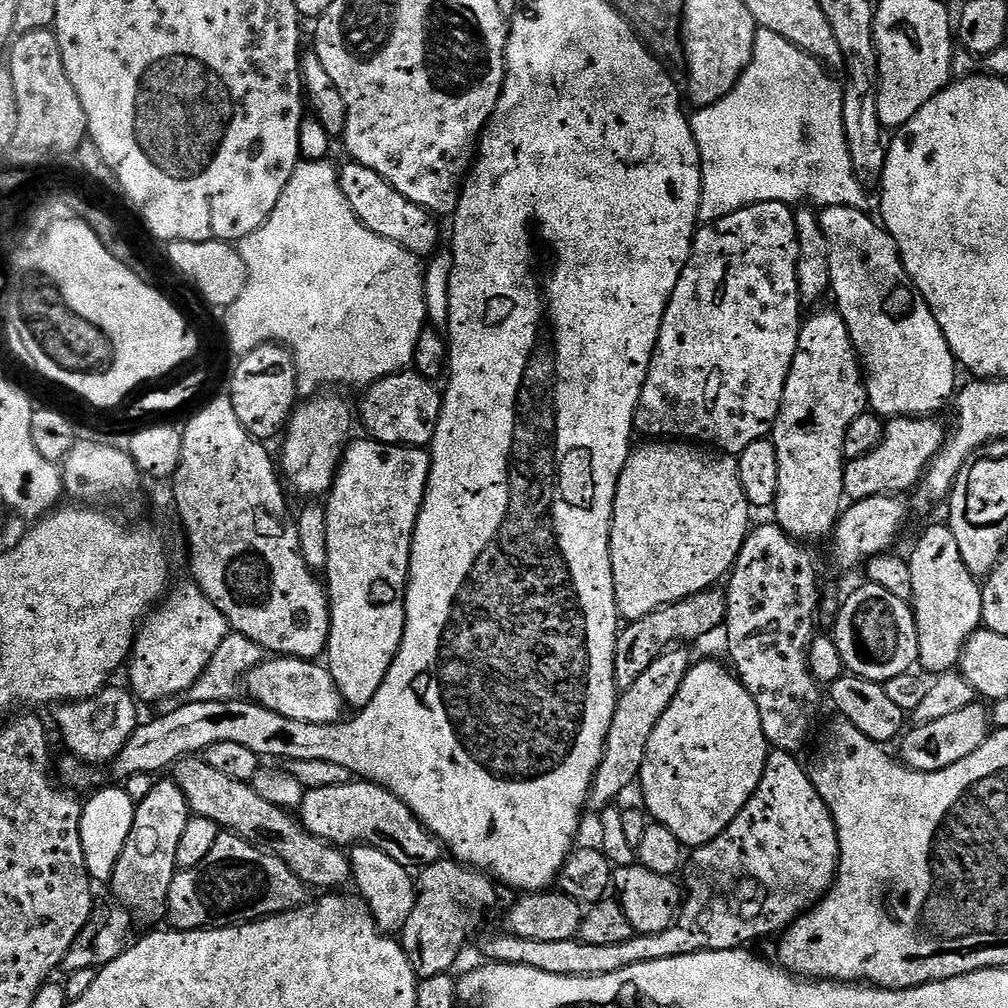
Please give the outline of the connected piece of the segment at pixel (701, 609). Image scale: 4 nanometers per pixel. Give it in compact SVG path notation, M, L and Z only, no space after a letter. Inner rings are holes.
M720 590L699 592L680 600L677 604L667 604L664 608L646 614L646 618L625 623L619 629L614 650L614 682L617 689L623 690L634 686L641 674L650 670L650 662L654 662L669 651L673 645L687 645L687 640L700 640L712 631L719 629L724 623L728 601Z

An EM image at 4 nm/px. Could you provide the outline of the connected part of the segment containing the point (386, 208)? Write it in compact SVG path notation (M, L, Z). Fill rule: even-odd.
M348 162L339 169L339 184L355 216L358 217L366 230L402 246L406 251L421 258L436 256L440 247L440 228L437 217L422 206L410 202L410 198L402 198L390 182L386 182L374 170L355 162Z

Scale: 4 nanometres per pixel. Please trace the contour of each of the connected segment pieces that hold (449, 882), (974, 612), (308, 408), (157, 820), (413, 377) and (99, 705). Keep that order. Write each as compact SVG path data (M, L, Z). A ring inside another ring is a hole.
M442 858L423 868L418 884L416 905L410 918L406 918L402 943L410 966L420 980L425 980L453 971L472 928L472 912L484 912L495 902L497 885L491 875L452 858Z
M940 522L933 528L928 528L920 536L920 545L907 557L910 570L910 586L912 587L911 606L916 616L918 630L918 650L920 651L919 667L925 673L951 673L959 665L960 656L969 638L981 627L982 614L982 584L977 577L970 574L966 562L962 562L962 550L958 550L958 541L948 528L947 523Z
M320 394L301 403L293 411L282 436L284 449L280 452L280 460L278 456L278 468L287 487L291 491L293 488L300 496L323 497L333 488L332 479L336 476L340 458L353 435L351 434L352 420L354 424L353 409L351 412L346 401L332 395L336 394Z
M172 778L157 779L150 794L136 806L134 826L130 838L126 838L126 846L122 846L118 866L114 866L110 887L116 892L124 892L123 899L129 905L140 904L140 916L144 920L163 921L168 915L170 886L178 871L178 838L182 838L182 830L186 830L189 815L186 798Z
M405 370L369 385L363 392L358 420L364 423L365 435L380 444L404 447L429 447L437 430L443 395L429 377L415 370Z
M106 686L101 692L83 700L61 703L55 709L56 724L64 735L64 742L68 748L66 750L83 763L104 764L110 760L115 761L126 742L136 733L137 701L131 691L123 687L122 689L112 687Z

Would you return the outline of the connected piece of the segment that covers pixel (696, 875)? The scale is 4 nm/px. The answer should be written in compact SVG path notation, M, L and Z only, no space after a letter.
M769 751L768 761L762 774L762 782L758 782L758 790L754 790L750 802L746 802L746 806L742 806L738 818L734 818L734 822L730 822L730 826L726 826L726 830L722 830L722 834L718 834L718 838L714 838L706 846L695 849L687 857L686 872L688 868L688 877L684 880L685 885L683 884L686 891L683 893L680 911L675 921L666 930L655 932L653 936L636 934L633 935L632 939L626 942L617 942L614 946L590 946L579 939L567 940L566 942L530 942L526 938L503 934L504 936L492 936L485 942L484 952L488 955L487 959L498 964L521 964L527 968L542 970L546 974L558 974L559 976L601 976L602 974L614 974L618 970L626 970L626 966L638 966L642 962L678 958L695 952L734 950L735 948L752 946L748 944L754 943L755 940L764 940L767 936L779 937L798 917L803 916L805 912L811 912L824 899L825 894L831 890L836 878L836 870L840 867L840 843L838 842L834 818L830 814L826 802L822 802L818 790L812 785L811 775L806 771L805 765L803 768L796 759L797 757L790 752Z

